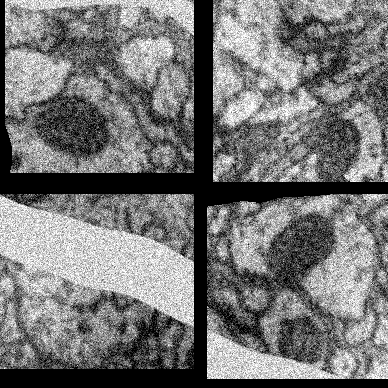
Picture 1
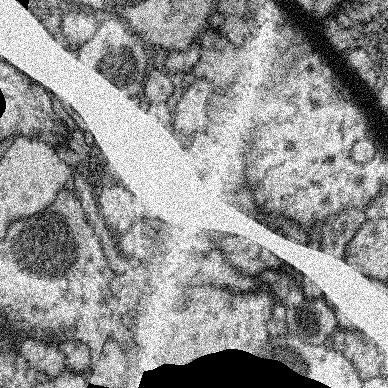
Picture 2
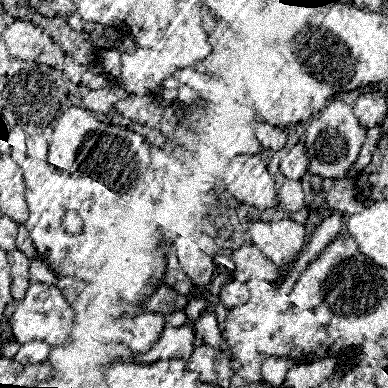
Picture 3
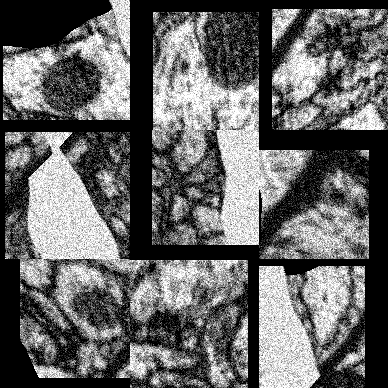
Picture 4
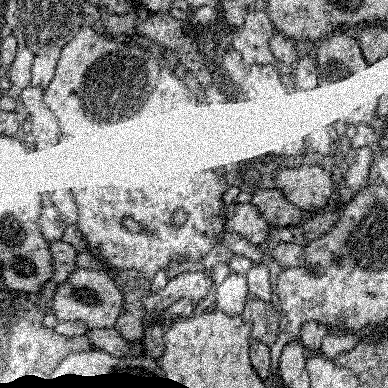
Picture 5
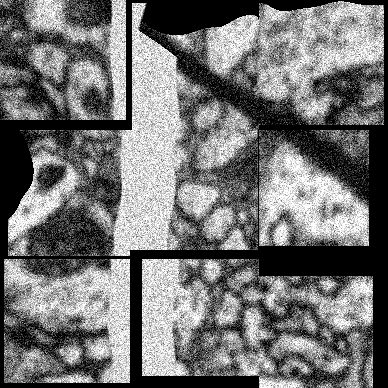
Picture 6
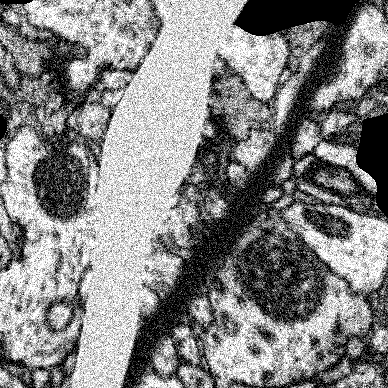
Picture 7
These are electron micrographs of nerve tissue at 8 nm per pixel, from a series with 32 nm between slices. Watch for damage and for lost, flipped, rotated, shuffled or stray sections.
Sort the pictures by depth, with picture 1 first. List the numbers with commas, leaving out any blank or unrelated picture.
1, 2, 3, 4, 5, 6, 7

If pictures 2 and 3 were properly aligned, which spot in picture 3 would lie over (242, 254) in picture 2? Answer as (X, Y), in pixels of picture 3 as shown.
(149, 335)

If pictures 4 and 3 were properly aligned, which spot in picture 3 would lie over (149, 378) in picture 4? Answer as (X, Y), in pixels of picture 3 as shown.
(130, 347)

